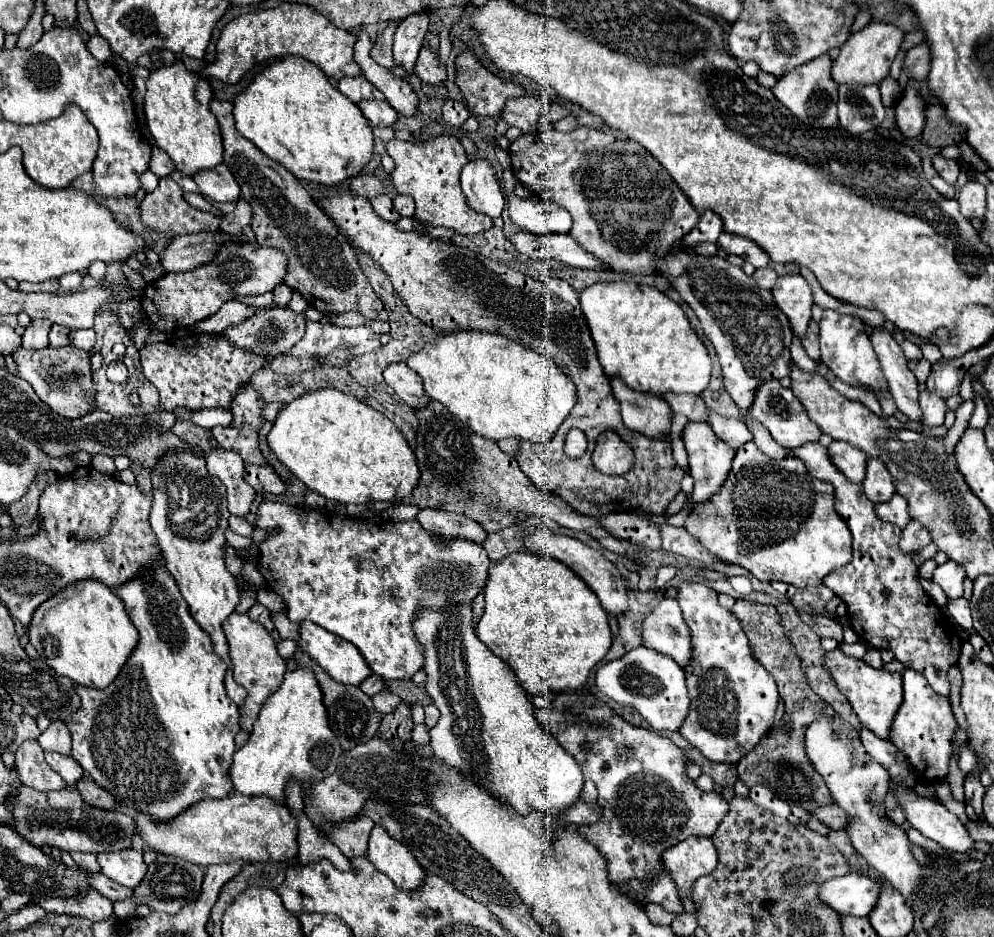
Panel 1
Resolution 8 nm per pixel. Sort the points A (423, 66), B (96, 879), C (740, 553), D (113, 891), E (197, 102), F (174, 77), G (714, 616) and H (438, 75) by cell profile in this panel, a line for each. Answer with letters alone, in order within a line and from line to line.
A H
B D
C
E F
G

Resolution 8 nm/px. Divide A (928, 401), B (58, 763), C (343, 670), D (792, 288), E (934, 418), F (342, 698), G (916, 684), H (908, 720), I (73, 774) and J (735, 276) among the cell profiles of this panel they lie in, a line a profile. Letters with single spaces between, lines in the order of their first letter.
A E
B I
C
D
F
G H
J

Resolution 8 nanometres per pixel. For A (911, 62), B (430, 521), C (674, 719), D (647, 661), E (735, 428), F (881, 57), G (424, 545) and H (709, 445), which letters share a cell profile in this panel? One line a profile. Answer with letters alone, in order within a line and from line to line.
A
B
C D
E
F
G
H

